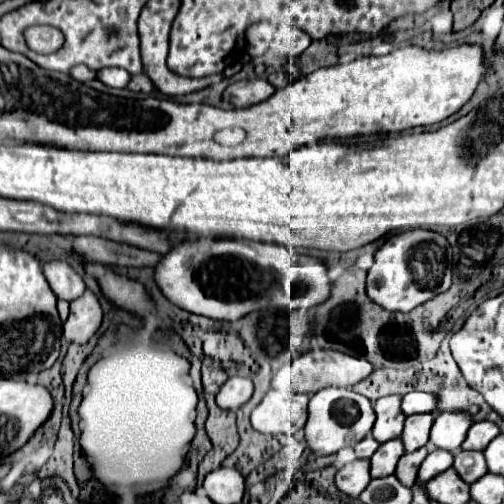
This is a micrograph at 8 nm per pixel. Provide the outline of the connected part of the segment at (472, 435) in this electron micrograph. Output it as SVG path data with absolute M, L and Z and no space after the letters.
M480 421L480 423L474 423L472 429L468 431L468 437L466 441L462 443L462 449L464 451L484 451L488 447L488 443L500 435L500 429L496 423L492 421Z

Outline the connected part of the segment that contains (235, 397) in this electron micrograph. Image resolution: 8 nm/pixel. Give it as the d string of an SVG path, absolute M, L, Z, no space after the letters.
M232 377L216 395L216 405L226 411L240 409L252 397L252 381L248 377Z

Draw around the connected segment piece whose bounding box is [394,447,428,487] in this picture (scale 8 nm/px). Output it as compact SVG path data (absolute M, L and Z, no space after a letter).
M426 447L418 449L418 451L412 451L412 453L404 453L398 461L398 467L396 467L396 477L402 481L402 485L408 485L412 487L416 483L416 473L418 473L418 467L420 463L424 461L424 457L428 455Z

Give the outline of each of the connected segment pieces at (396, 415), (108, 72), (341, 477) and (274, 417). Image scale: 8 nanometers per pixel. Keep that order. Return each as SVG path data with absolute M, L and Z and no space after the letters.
M402 395L380 397L374 403L374 411L376 411L378 419L376 419L376 425L372 429L372 435L378 443L386 443L386 441L402 435L406 415L404 415L400 403L402 403Z
M120 67L102 69L96 73L96 77L108 87L126 87L130 81L130 73L126 69L120 69Z
M352 461L348 465L344 465L338 473L336 473L336 485L340 491L348 493L350 497L358 497L370 481L370 461Z
M268 391L260 405L252 411L252 427L260 433L286 433L300 431L308 419L308 395Z

